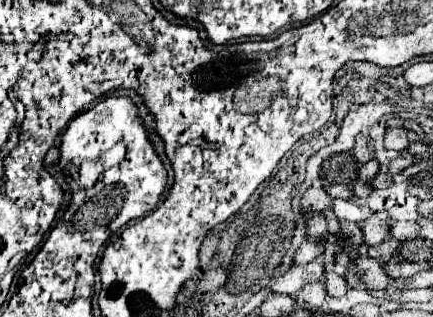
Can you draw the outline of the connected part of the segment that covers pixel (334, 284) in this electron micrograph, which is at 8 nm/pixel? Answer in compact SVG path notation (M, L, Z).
M325 262L325 270L327 270L325 286L327 286L329 296L343 296L343 294L349 290L349 284L347 284L345 276L339 276L339 274L333 270L333 264L329 264L329 262Z

